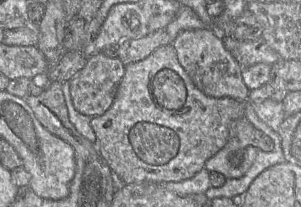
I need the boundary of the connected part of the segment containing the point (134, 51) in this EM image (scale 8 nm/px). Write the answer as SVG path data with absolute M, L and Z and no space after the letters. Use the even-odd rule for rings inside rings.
M160 29L145 37L126 39L119 44L119 58L127 66L147 58L161 46L173 44L166 29Z

